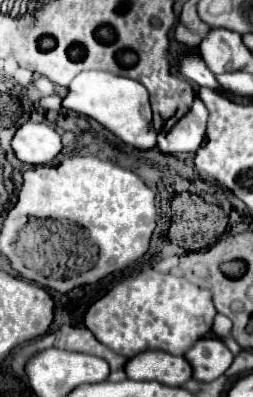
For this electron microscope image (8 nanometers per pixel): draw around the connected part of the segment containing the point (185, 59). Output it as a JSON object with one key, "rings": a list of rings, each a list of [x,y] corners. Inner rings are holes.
{"rings":[[[181,55],[177,69],[179,69],[181,75],[185,75],[187,79],[193,79],[193,81],[195,81],[197,85],[201,85],[201,87],[209,87],[209,89],[213,89],[213,91],[217,91],[217,93],[227,93],[227,91],[223,91],[223,87],[219,85],[215,73],[211,73],[211,71],[205,67],[205,63],[203,63],[203,59],[201,59],[199,55]]]}

